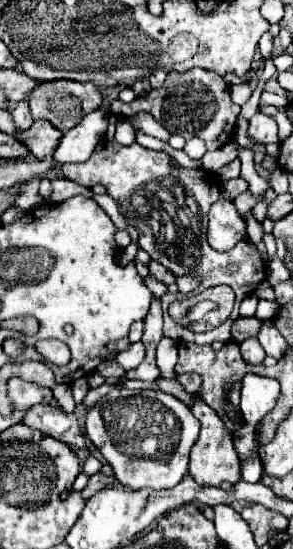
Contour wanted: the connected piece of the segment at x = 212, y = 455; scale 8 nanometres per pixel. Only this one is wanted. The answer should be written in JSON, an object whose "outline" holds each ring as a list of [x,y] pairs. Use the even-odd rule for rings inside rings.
{"outline":[[[199,396],[193,398],[191,412],[201,422],[201,432],[199,432],[199,440],[195,442],[195,446],[191,450],[190,474],[200,486],[220,487],[224,481],[235,484],[241,476],[241,468],[239,468],[239,456],[235,452],[233,436],[231,436],[229,428],[225,428],[225,424],[221,424],[221,418],[217,416],[217,412],[213,412],[213,408],[209,408]]]}

